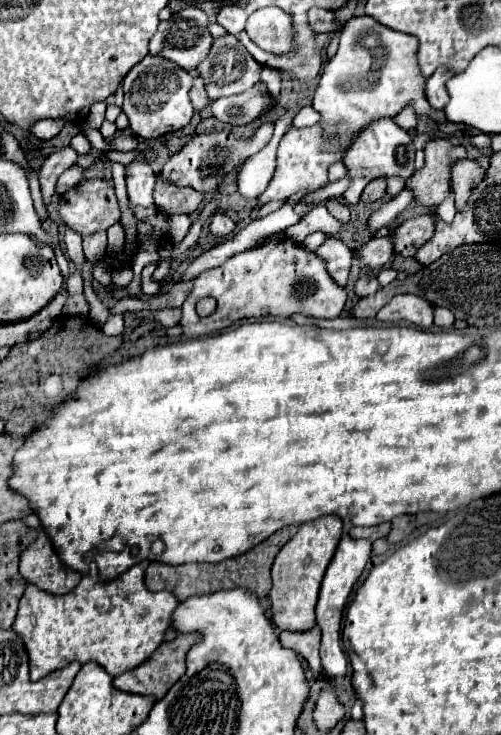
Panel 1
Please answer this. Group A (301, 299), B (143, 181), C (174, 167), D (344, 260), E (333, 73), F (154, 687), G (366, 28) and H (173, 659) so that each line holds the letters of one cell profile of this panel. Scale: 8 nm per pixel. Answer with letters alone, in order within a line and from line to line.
A
B
C
D
E G
F H

